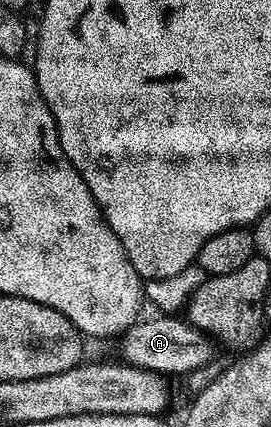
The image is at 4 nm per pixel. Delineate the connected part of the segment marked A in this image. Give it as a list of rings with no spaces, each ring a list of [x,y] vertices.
[[[143,317],[134,325],[129,326],[125,334],[121,335],[121,361],[125,362],[127,366],[155,370],[158,374],[167,376],[190,374],[193,370],[200,369],[210,358],[211,339],[201,334],[196,327],[190,325],[189,321],[183,320],[181,317],[157,317]]]

